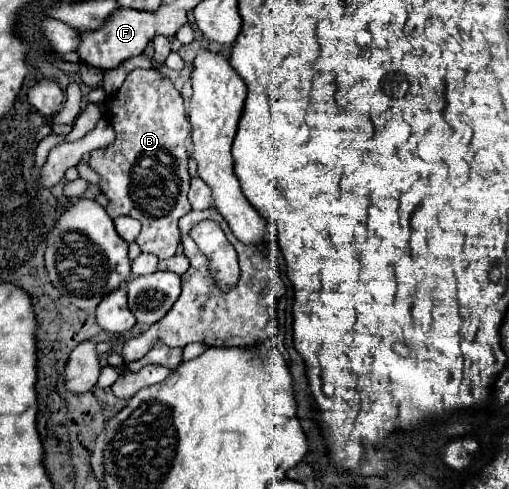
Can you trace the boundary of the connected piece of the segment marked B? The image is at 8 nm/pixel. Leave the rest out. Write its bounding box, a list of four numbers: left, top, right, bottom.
[88,68,192,260]

